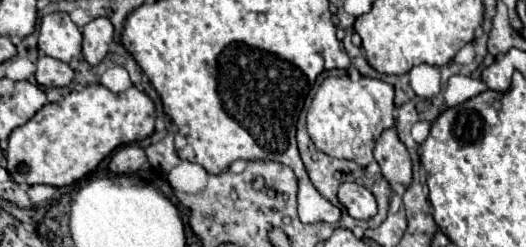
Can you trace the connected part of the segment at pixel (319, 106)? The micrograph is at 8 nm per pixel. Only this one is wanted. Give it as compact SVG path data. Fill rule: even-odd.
M328 76L308 110L308 134L316 148L332 158L352 160L362 168L374 160L374 144L390 126L394 126L394 88L376 78L354 82L348 76Z

